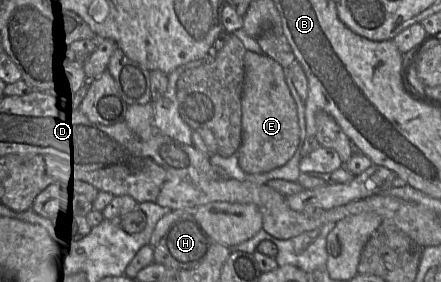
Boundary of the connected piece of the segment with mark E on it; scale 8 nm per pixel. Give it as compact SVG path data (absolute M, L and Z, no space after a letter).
M246 51L241 96L242 140L237 150L240 167L247 173L266 173L285 165L297 152L301 129L297 106L285 82L284 67L265 54Z

